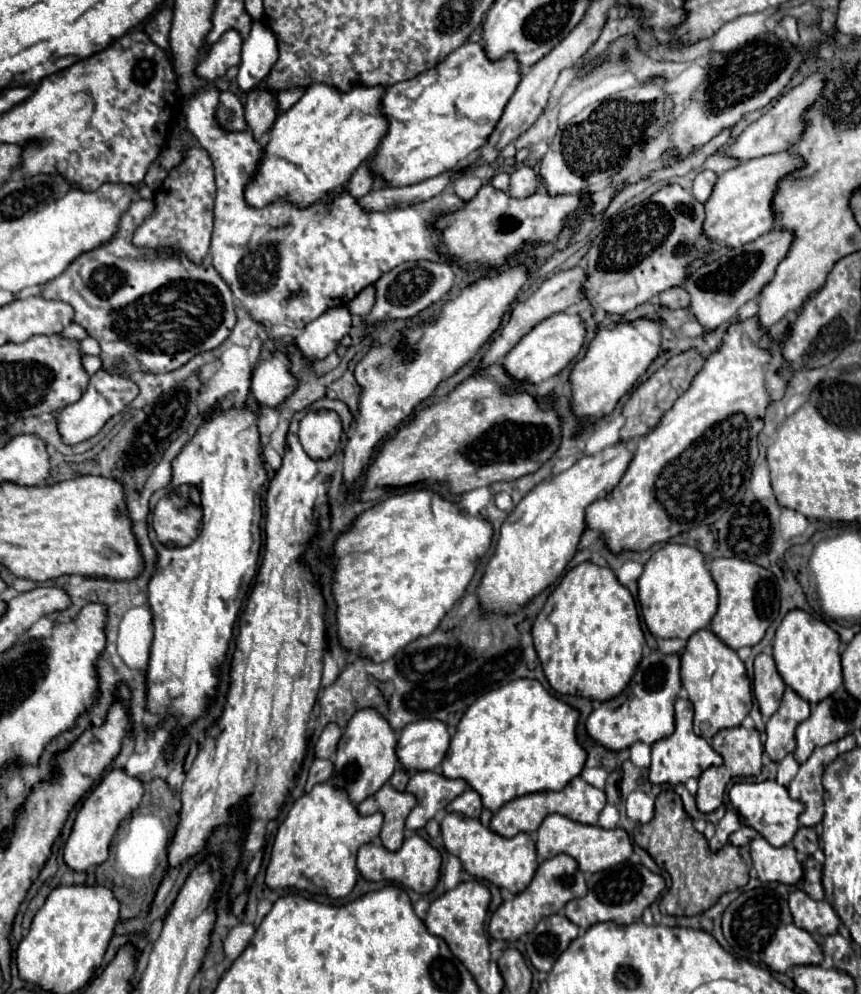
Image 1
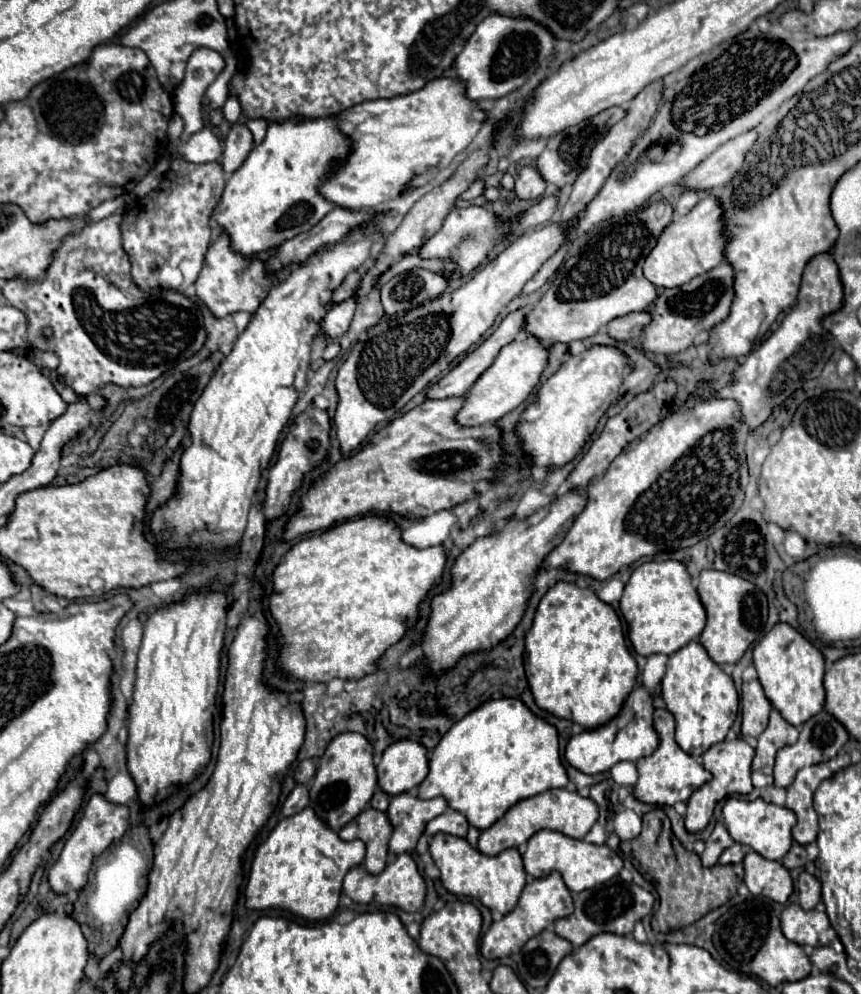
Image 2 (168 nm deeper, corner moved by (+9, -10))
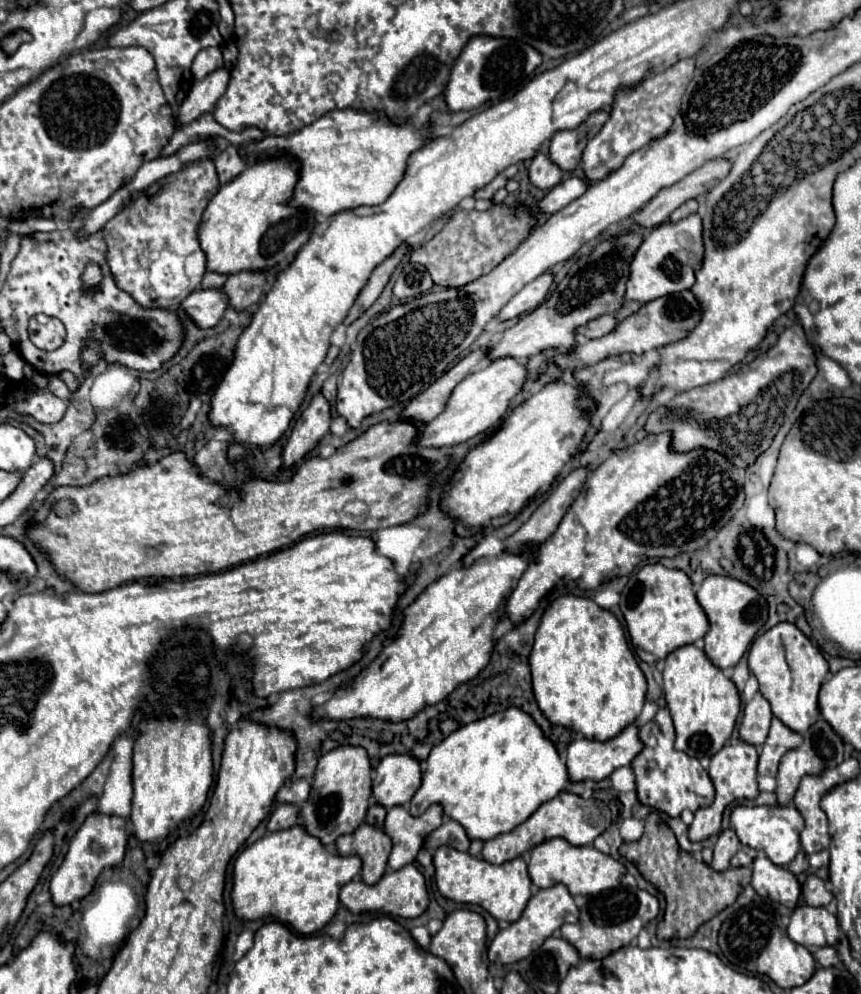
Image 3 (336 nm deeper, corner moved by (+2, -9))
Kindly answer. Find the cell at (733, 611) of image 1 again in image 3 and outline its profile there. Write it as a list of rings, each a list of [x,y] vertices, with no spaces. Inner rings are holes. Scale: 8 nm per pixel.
[[[708,576],[696,590],[696,598],[710,622],[710,630],[704,636],[706,656],[714,666],[722,670],[736,666],[738,660],[748,650],[752,638],[768,618],[766,598],[754,592],[754,588],[750,588],[748,584],[742,584],[740,580],[726,578],[726,576]]]

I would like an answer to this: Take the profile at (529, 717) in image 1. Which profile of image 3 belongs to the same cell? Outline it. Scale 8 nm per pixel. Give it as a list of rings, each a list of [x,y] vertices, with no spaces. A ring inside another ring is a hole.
[[[508,708],[506,712],[486,716],[454,730],[448,738],[430,750],[426,770],[422,772],[422,786],[410,800],[410,814],[420,816],[428,806],[440,804],[444,814],[466,830],[470,840],[490,840],[494,836],[514,830],[518,824],[528,820],[538,804],[552,800],[562,790],[576,790],[576,784],[568,780],[568,770],[560,760],[556,746],[544,738],[536,722],[520,708]]]

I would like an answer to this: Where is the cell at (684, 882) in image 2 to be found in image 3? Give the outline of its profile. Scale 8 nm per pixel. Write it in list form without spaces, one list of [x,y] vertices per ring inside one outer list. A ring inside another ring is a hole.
[[[652,812],[646,816],[644,834],[636,842],[638,854],[636,854],[634,864],[640,870],[640,874],[666,896],[666,912],[664,912],[664,920],[658,926],[658,930],[666,932],[664,934],[666,940],[692,938],[696,934],[698,926],[702,926],[704,922],[714,918],[718,912],[722,912],[726,906],[736,902],[738,894],[742,892],[736,872],[748,872],[748,870],[728,868],[726,872],[714,872],[704,862],[696,862],[690,854],[678,850],[678,844],[674,844],[674,836],[658,836],[658,832],[662,834],[662,832],[670,832],[670,830],[664,824],[660,824],[660,816],[656,812]],[[664,840],[670,840],[672,844],[664,844]]]

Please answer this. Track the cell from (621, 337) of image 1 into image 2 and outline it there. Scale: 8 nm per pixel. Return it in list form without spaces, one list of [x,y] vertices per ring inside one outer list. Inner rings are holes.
[[[593,345],[581,355],[571,355],[567,363],[551,375],[539,389],[535,401],[519,419],[523,451],[533,457],[535,465],[547,469],[569,463],[593,435],[599,419],[619,397],[629,357],[611,345]]]

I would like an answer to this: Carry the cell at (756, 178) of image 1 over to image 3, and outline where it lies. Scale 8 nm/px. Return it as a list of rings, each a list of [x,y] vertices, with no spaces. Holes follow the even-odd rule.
[[[698,214],[688,216],[676,224],[664,222],[652,228],[630,262],[630,276],[626,282],[626,300],[640,304],[652,302],[660,296],[690,290],[694,284],[694,272],[702,264],[702,218]]]

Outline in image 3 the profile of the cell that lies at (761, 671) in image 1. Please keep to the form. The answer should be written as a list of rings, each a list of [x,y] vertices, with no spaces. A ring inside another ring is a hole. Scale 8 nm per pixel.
[[[758,692],[744,708],[744,718],[740,724],[740,738],[752,746],[764,744],[770,728],[772,712],[768,700]]]

